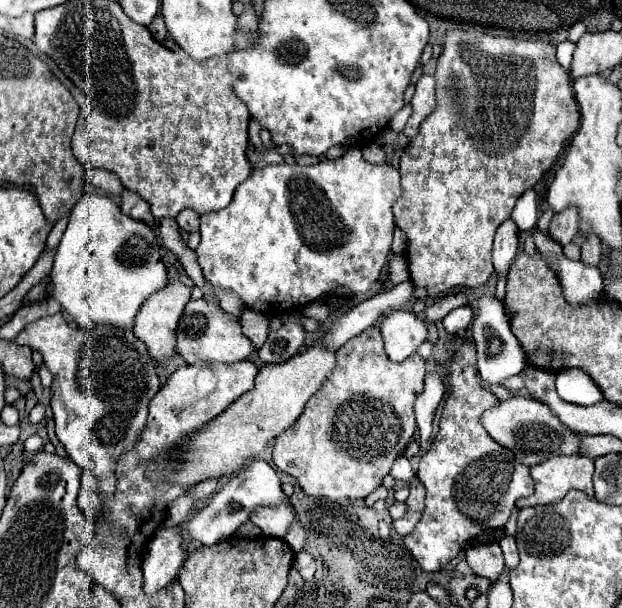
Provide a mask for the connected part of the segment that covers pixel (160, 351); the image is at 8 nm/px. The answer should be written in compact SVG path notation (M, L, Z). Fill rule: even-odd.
M172 280L166 288L152 294L146 300L144 308L140 310L140 314L136 316L136 324L132 332L136 334L136 338L140 338L146 344L148 354L152 356L154 362L170 360L172 356L176 356L176 328L188 300L190 300L190 288L184 286L180 280Z

